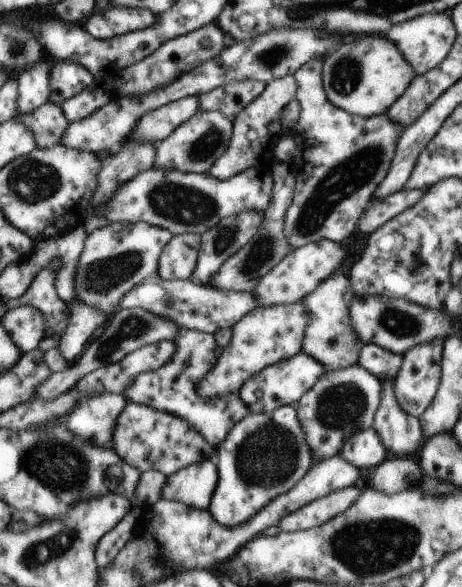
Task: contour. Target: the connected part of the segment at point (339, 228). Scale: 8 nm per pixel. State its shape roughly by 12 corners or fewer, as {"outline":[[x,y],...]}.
{"outline":[[294,74],[294,250],[356,232],[405,126]]}

